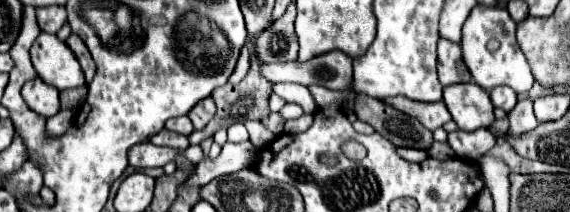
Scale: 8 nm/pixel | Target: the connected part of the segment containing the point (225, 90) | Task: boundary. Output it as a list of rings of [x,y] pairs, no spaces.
[[[252,55],[252,67],[250,67],[248,75],[246,75],[238,85],[226,83],[226,85],[218,87],[218,89],[212,93],[212,97],[216,99],[218,111],[216,111],[216,115],[212,117],[212,123],[208,123],[202,131],[194,131],[194,133],[188,137],[192,145],[198,145],[200,141],[212,137],[212,135],[216,133],[216,129],[230,127],[232,123],[244,123],[244,119],[258,119],[258,121],[262,121],[264,117],[270,115],[270,109],[268,109],[268,97],[270,97],[270,93],[272,93],[272,85],[260,75],[258,69],[260,69],[260,61]]]

